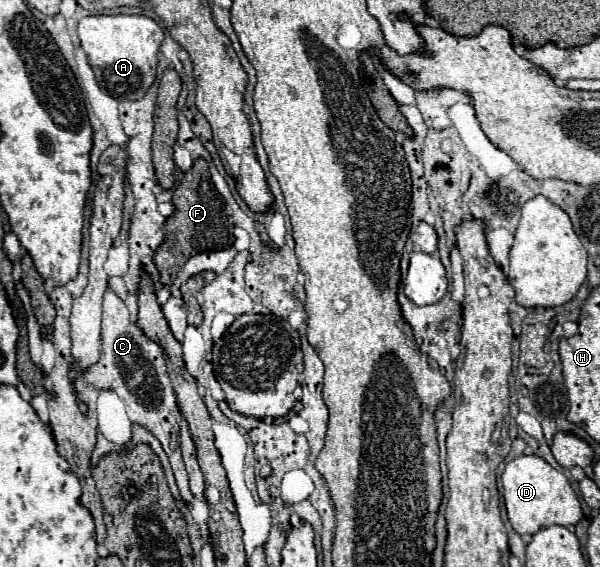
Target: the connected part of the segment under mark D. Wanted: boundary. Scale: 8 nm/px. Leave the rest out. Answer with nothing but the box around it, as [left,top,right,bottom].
[502,455,582,535]

